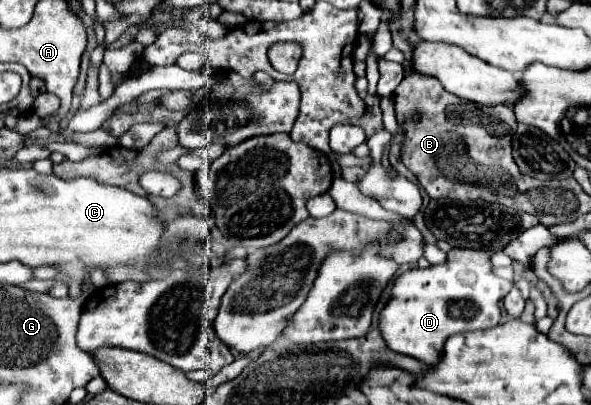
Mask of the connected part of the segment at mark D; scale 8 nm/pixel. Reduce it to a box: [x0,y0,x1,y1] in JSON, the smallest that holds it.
[379,249,511,365]

